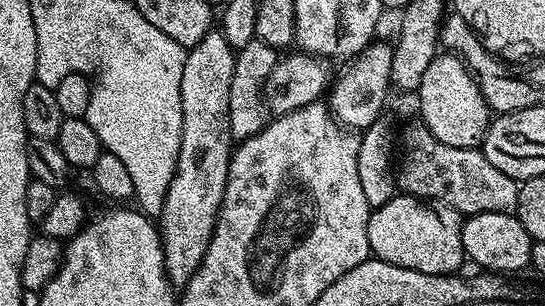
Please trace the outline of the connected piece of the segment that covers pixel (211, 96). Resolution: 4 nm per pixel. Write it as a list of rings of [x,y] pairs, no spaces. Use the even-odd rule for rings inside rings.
[[[211,31],[208,35],[204,35],[204,39],[200,39],[198,45],[188,50],[184,59],[184,75],[180,75],[180,103],[182,104],[180,155],[160,214],[166,277],[175,287],[186,286],[200,267],[208,251],[208,243],[214,237],[214,224],[218,221],[218,212],[224,199],[232,152],[230,120],[228,119],[228,91],[232,91],[235,52],[235,49],[228,43],[228,39],[224,39],[222,32]]]

